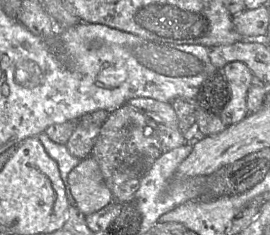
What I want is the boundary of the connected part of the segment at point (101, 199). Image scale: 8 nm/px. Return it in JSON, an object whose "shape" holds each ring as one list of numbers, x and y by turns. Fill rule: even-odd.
{"shape":[[86,157,68,175,68,183,76,206,86,216,113,202,97,161]]}

